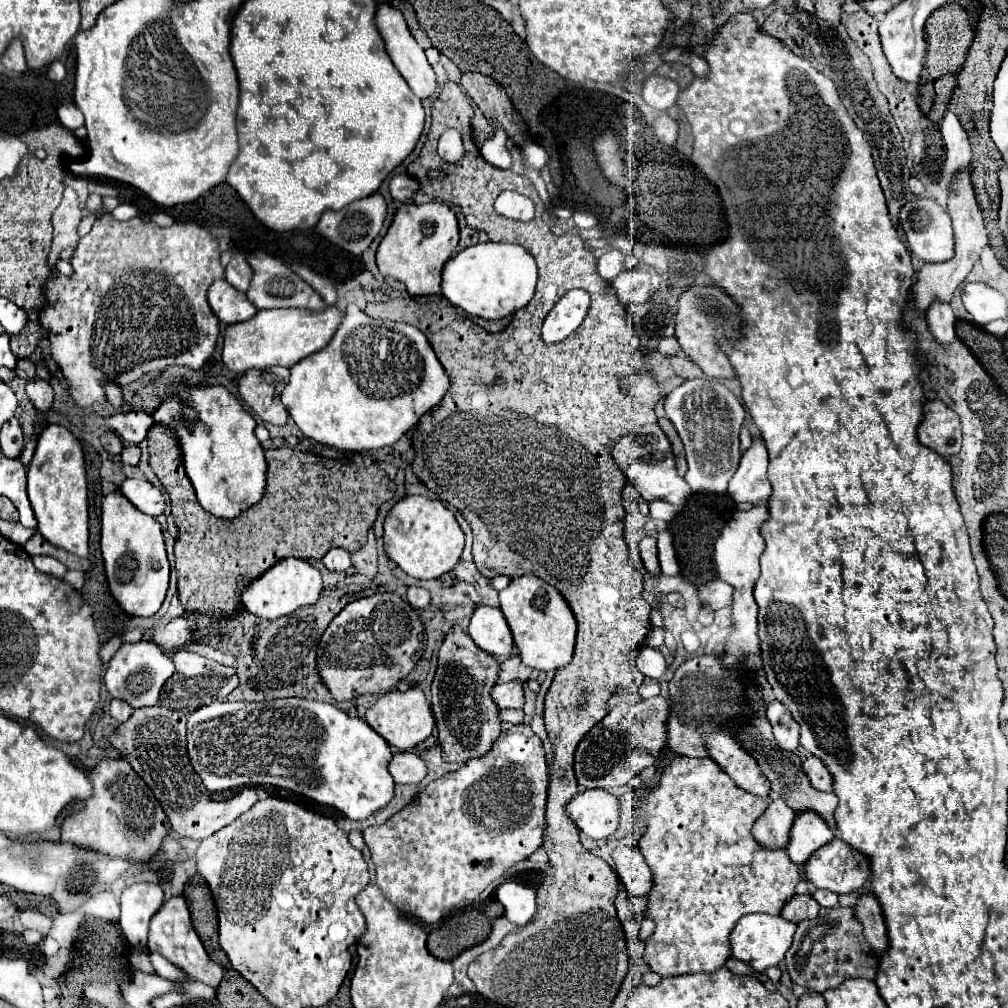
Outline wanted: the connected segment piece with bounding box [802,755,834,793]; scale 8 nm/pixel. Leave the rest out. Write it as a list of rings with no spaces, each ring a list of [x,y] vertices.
[[[814,755],[808,757],[808,759],[804,761],[802,769],[806,771],[810,783],[814,783],[814,787],[816,787],[818,791],[826,791],[826,793],[832,793],[832,791],[834,791],[834,789],[832,789],[832,775],[830,775],[830,771],[826,769],[826,765],[824,765],[818,757],[814,757]]]

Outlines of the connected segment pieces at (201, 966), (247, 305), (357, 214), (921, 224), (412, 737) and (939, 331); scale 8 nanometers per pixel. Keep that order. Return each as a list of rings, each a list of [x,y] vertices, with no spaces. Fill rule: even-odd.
[[[182,895],[168,899],[160,907],[160,911],[156,911],[156,915],[152,917],[152,921],[150,921],[150,933],[148,933],[148,949],[164,955],[166,959],[170,959],[178,967],[184,967],[184,971],[190,975],[190,979],[204,981],[206,985],[212,985],[212,987],[218,987],[220,981],[222,981],[222,967],[216,965],[208,957],[208,953],[206,953],[200,937],[196,935],[196,931],[192,927],[190,911],[188,911],[188,905],[186,905],[186,901],[184,901]]]
[[[224,277],[216,279],[208,287],[208,303],[214,311],[214,315],[224,321],[226,325],[248,321],[256,315],[256,307],[248,301],[246,293],[234,289]]]
[[[372,193],[370,197],[352,201],[342,211],[324,211],[316,229],[324,239],[334,243],[336,247],[340,247],[352,255],[362,255],[370,247],[370,243],[376,239],[376,235],[380,233],[384,219],[386,219],[386,201],[380,193]]]
[[[920,199],[920,217],[918,217],[918,201],[906,203],[900,213],[900,229],[906,235],[910,251],[926,263],[948,261],[954,255],[954,233],[952,233],[950,215],[946,207],[938,205],[932,199]]]
[[[410,687],[408,691],[390,691],[378,697],[378,701],[364,713],[364,721],[382,735],[396,751],[412,751],[418,743],[430,737],[436,729],[436,719],[426,703],[424,693],[418,687]]]
[[[934,301],[926,311],[926,319],[928,319],[928,327],[930,327],[930,331],[938,343],[948,345],[956,339],[956,331],[954,331],[956,317],[952,313],[950,303]]]

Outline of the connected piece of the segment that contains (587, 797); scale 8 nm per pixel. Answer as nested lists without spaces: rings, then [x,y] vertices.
[[[588,789],[578,793],[566,807],[578,829],[592,839],[606,839],[618,829],[620,801],[604,789]]]

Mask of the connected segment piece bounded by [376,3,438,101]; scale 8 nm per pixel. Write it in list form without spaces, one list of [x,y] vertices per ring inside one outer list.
[[[380,3],[378,5],[378,11],[376,11],[376,23],[378,23],[378,29],[380,29],[384,41],[386,41],[386,51],[390,55],[392,63],[396,65],[396,69],[400,71],[400,75],[406,79],[406,83],[414,91],[414,95],[420,97],[422,101],[424,99],[434,99],[436,93],[438,93],[436,73],[430,67],[430,63],[428,63],[428,59],[424,55],[424,49],[410,35],[408,27],[406,27],[406,21],[404,21],[404,15],[400,11],[396,11],[394,7],[390,7],[386,3]]]

